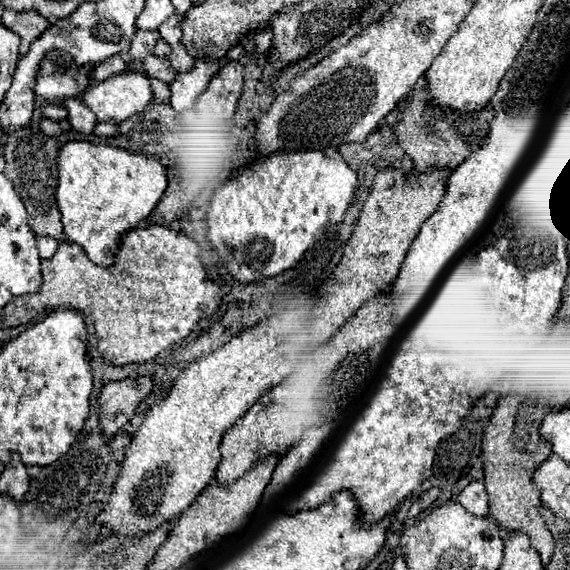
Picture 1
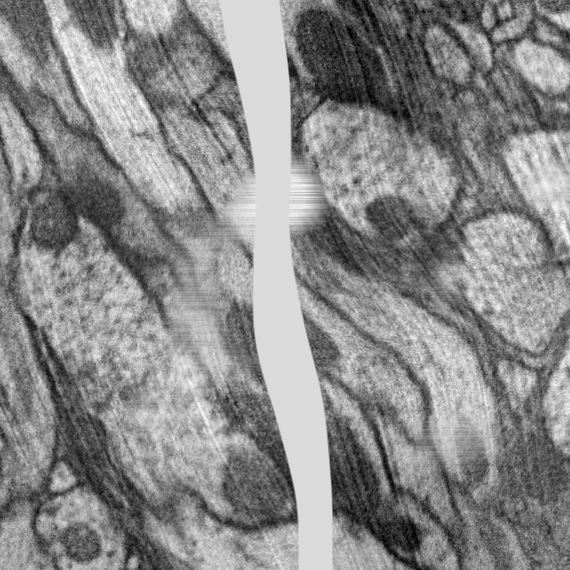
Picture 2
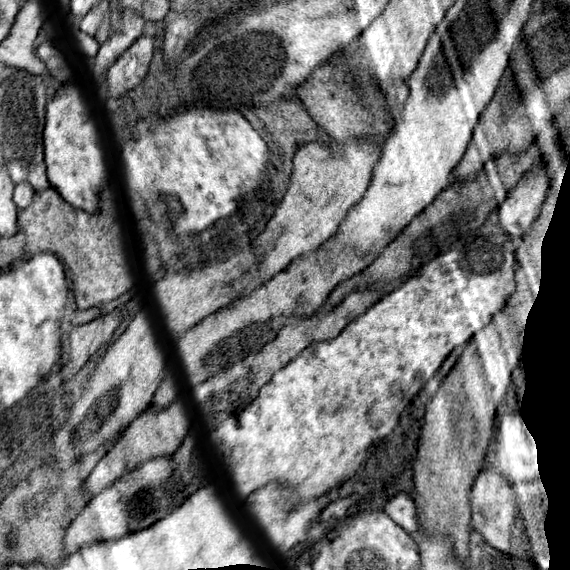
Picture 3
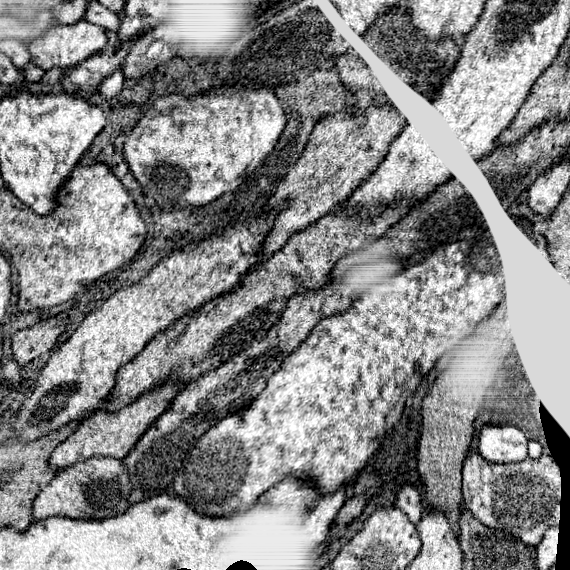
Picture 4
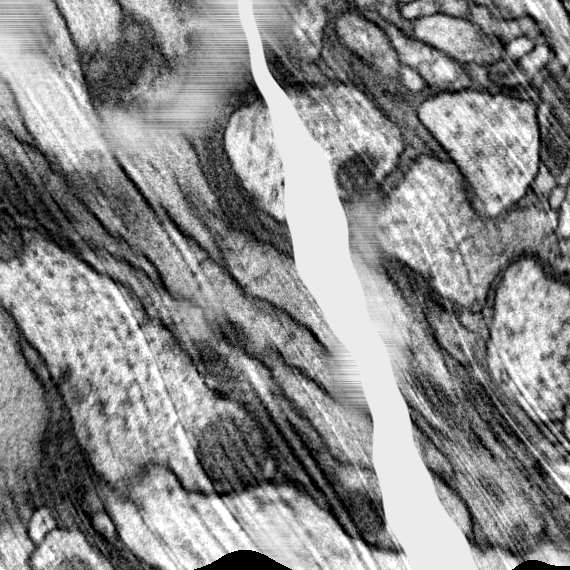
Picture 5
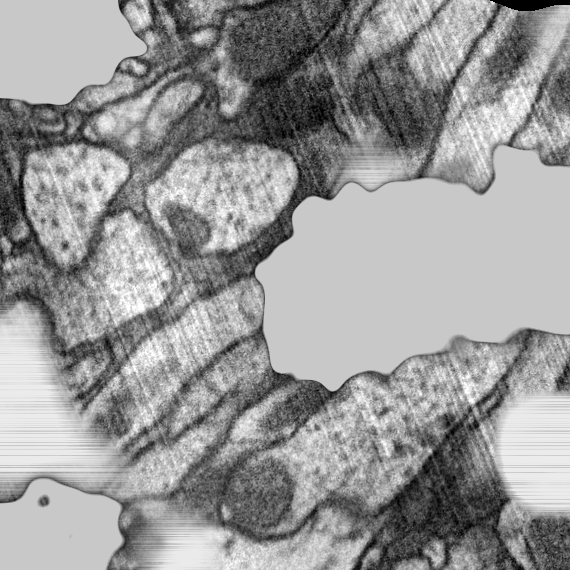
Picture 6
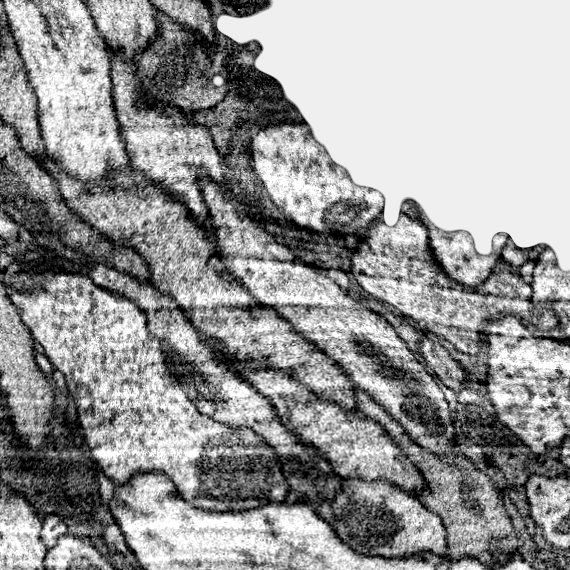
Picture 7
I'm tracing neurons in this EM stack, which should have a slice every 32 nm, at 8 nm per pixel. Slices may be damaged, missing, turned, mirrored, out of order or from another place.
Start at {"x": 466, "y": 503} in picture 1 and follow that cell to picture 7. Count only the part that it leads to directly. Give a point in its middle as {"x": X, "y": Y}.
{"x": 51, "y": 527}

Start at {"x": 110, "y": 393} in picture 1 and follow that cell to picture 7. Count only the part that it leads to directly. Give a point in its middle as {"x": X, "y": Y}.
{"x": 438, "y": 360}

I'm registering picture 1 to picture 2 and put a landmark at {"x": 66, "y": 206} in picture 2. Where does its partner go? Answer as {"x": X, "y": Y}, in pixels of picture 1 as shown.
{"x": 519, "y": 231}

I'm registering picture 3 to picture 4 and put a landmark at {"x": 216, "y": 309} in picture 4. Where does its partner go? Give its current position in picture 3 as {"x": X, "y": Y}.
{"x": 214, "y": 322}

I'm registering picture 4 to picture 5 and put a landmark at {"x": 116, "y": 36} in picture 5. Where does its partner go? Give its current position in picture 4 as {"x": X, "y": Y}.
{"x": 420, "y": 16}

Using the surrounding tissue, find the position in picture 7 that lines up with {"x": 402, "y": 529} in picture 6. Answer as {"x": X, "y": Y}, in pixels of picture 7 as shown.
{"x": 89, "y": 505}

